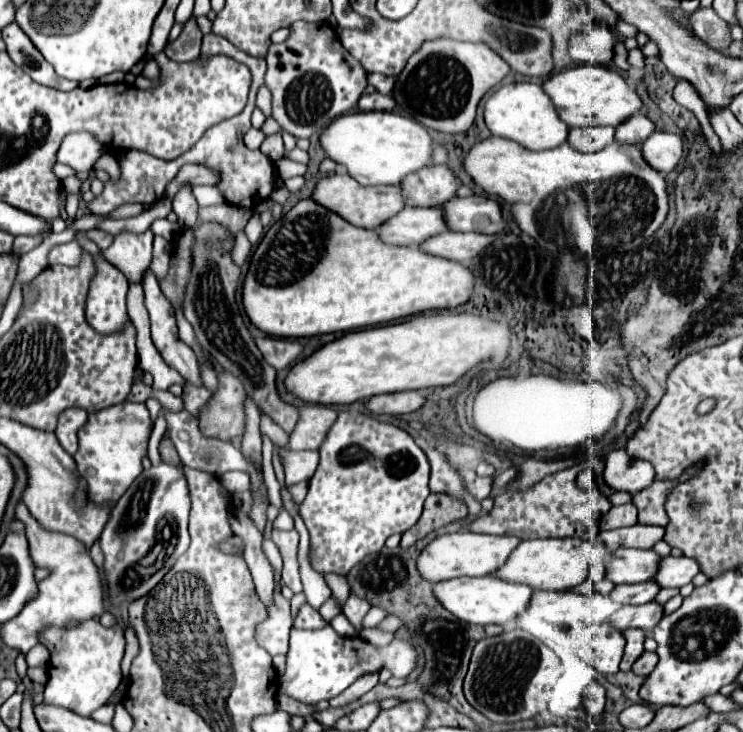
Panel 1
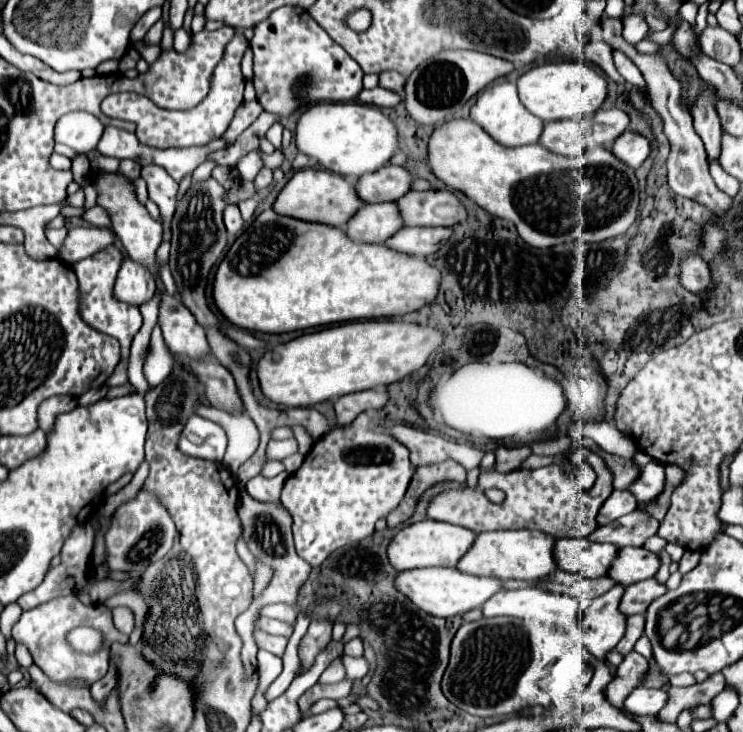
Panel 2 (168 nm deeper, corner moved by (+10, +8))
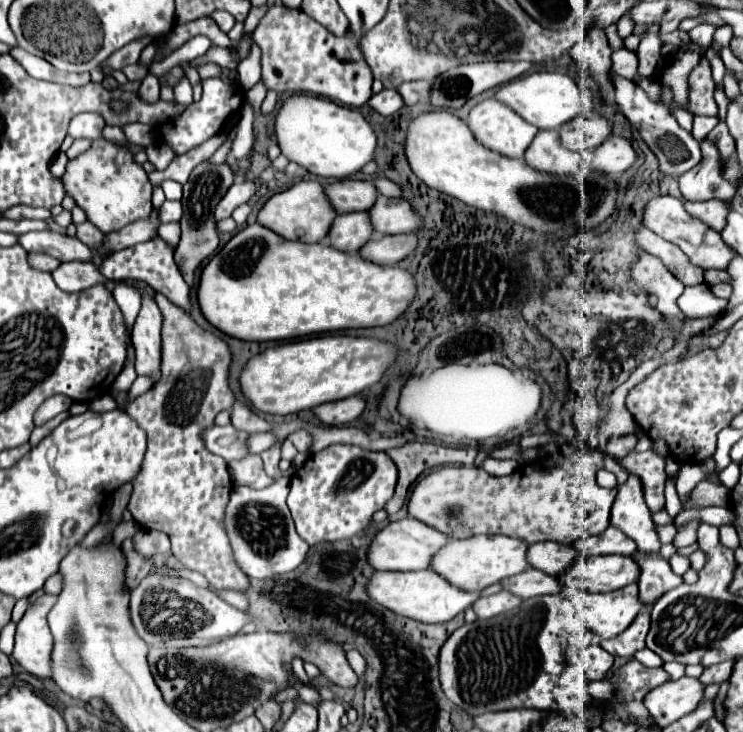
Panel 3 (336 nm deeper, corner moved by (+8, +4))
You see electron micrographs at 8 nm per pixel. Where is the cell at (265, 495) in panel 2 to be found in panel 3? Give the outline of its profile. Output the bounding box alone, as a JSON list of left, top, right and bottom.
[229,455,273,487]

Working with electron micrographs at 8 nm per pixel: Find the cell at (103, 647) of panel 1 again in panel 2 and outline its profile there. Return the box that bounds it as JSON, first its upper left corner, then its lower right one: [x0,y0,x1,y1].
[13,597,127,687]

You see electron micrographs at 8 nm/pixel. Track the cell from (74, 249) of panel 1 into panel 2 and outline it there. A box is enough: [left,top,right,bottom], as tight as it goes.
[57,227,115,265]

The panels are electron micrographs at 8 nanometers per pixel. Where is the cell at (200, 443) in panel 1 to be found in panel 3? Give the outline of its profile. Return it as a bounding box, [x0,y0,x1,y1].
[205,425,249,461]

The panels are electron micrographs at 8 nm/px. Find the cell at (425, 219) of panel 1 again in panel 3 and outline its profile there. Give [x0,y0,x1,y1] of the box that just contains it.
[327,213,371,253]

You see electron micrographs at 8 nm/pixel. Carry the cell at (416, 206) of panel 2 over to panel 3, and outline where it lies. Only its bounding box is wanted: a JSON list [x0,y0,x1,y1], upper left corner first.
[367,195,421,235]

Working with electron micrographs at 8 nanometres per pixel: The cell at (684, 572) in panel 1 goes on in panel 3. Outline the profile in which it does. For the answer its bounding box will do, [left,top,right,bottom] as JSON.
[559,555,639,593]

